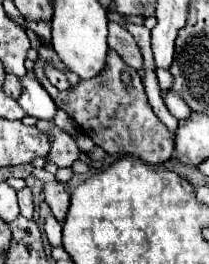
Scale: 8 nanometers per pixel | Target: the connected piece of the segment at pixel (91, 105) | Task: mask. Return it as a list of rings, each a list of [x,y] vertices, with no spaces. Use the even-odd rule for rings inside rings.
[[[41,47],[39,49],[39,59],[35,61],[35,75],[37,75],[37,81],[51,95],[55,105],[59,109],[63,109],[65,113],[69,113],[79,123],[83,133],[89,135],[95,141],[95,145],[105,149],[109,155],[113,155],[113,153],[135,155],[135,157],[139,157],[139,159],[143,159],[145,163],[151,163],[151,165],[165,163],[173,155],[173,137],[169,135],[167,127],[159,121],[159,117],[153,113],[137,71],[129,69],[115,51],[109,51],[107,65],[105,65],[103,73],[99,73],[99,77],[83,81],[83,79],[79,79],[79,75],[71,73],[59,61],[59,57],[53,53],[53,49]],[[47,63],[55,65],[59,71],[63,71],[67,75],[67,81],[69,81],[67,91],[59,91],[45,77],[45,65]],[[123,71],[129,71],[131,77],[133,77],[133,83],[131,83],[129,89],[123,87],[123,83],[121,83],[121,73]]]

